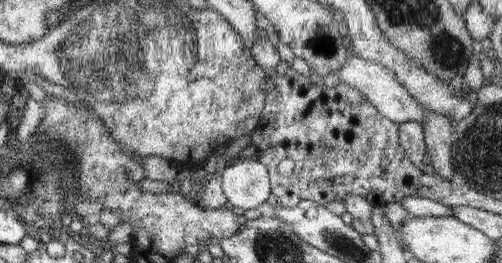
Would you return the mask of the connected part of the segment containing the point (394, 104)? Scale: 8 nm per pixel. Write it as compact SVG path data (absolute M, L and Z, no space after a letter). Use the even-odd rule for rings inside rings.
M351 53L348 59L344 61L344 65L336 73L340 78L340 84L346 84L350 88L359 90L370 101L370 104L384 115L384 118L390 119L390 121L398 125L400 123L408 123L408 121L416 121L420 127L426 125L424 124L425 107L420 105L404 88L404 85L398 82L397 77L382 65L365 61Z

